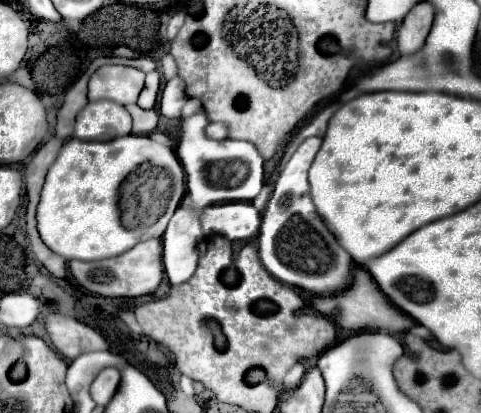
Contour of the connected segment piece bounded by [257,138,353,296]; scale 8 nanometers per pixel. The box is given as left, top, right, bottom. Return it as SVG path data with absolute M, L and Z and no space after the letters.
M307 138L285 164L275 184L273 196L265 206L257 248L265 270L279 282L301 288L309 296L335 296L351 286L353 260L327 230L309 196L307 172L321 148L321 142L321 138Z

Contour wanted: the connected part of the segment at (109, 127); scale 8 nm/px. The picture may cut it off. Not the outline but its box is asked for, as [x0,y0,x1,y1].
[73,100,131,142]

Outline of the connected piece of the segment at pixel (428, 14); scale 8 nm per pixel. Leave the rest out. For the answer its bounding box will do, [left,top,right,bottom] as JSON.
[397,2,433,56]

